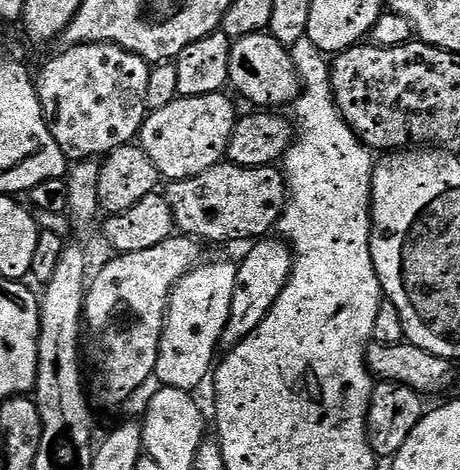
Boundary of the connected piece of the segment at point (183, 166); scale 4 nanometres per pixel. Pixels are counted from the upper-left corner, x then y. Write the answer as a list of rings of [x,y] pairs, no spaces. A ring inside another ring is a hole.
[[[221,91],[210,95],[198,95],[197,97],[177,96],[166,107],[153,109],[144,119],[144,125],[138,134],[139,148],[154,163],[154,167],[160,172],[165,182],[190,179],[194,175],[202,175],[210,167],[221,164],[225,160],[230,135],[234,131],[238,120],[238,112],[232,106],[232,101],[227,97],[227,92]]]

